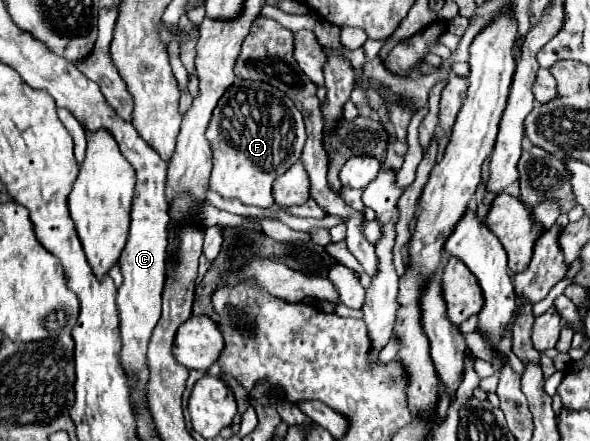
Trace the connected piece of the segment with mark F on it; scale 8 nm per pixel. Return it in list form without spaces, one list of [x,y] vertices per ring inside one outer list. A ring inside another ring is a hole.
[[[236,78],[236,82],[218,100],[206,130],[206,138],[214,154],[210,188],[224,198],[238,198],[242,204],[268,208],[274,204],[272,182],[278,174],[284,174],[294,162],[300,160],[306,130],[302,114],[286,92],[266,82]],[[268,104],[286,104],[282,106],[286,122],[282,120],[280,124],[272,126],[272,112],[266,110]]]

